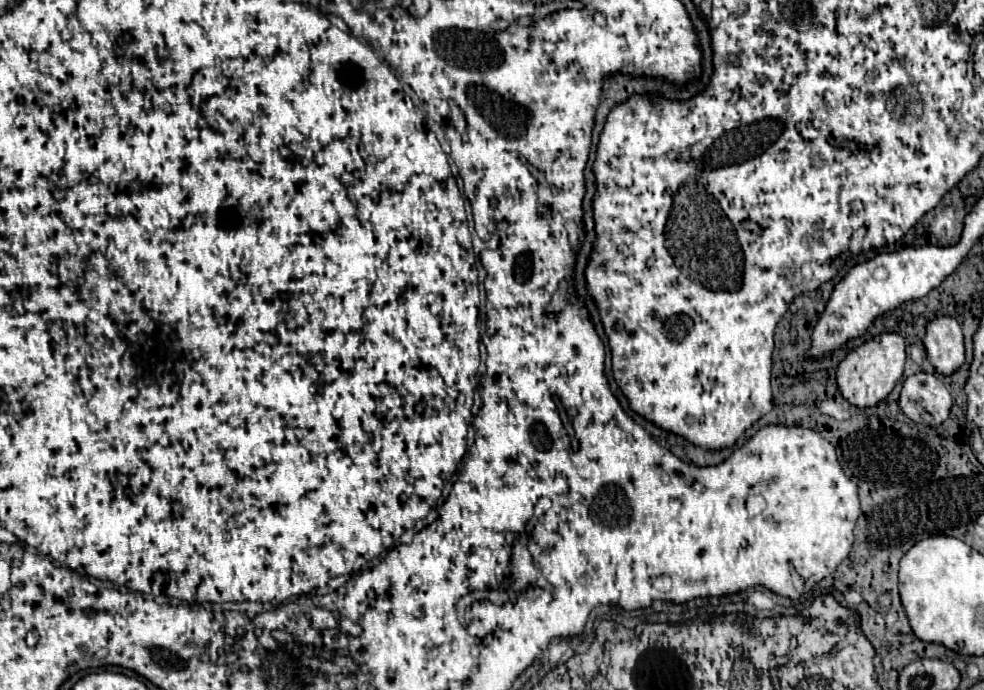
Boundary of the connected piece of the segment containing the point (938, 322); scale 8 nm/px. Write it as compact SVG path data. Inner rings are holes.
M940 316L928 322L924 346L930 364L936 368L938 374L944 376L950 376L960 370L966 360L962 328L954 318Z

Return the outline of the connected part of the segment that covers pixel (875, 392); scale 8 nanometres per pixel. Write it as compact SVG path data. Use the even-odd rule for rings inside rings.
M880 334L856 350L852 350L838 366L836 370L836 384L840 394L858 408L868 408L876 406L882 402L896 386L896 382L902 378L904 372L904 362L906 362L906 352L904 352L904 338L900 334Z

